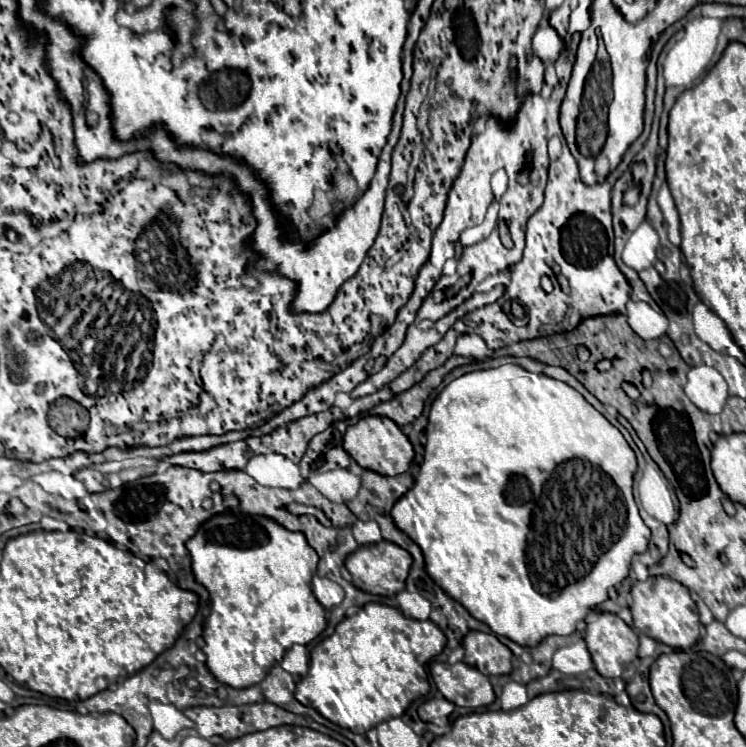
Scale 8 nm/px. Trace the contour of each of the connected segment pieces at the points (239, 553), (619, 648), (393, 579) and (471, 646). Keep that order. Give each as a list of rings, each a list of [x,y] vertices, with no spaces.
[[[229,511],[205,521],[199,533],[187,541],[187,549],[193,559],[195,579],[211,593],[211,615],[207,617],[203,629],[203,653],[207,655],[209,671],[221,683],[243,689],[263,681],[269,669],[283,659],[291,645],[307,645],[325,629],[325,609],[311,591],[311,579],[319,557],[307,545],[303,533],[287,531],[267,517]]]
[[[601,613],[597,621],[589,623],[583,639],[603,677],[621,677],[625,667],[639,657],[637,633],[613,613]]]
[[[381,541],[375,545],[359,547],[355,553],[351,553],[347,557],[345,567],[353,577],[353,585],[359,587],[361,591],[371,593],[371,595],[391,597],[391,595],[397,595],[399,591],[405,589],[405,579],[409,575],[411,563],[413,563],[413,559],[405,549],[401,549],[399,545],[395,545],[391,541]]]
[[[469,631],[463,639],[465,663],[479,669],[483,675],[509,675],[513,653],[495,635]]]

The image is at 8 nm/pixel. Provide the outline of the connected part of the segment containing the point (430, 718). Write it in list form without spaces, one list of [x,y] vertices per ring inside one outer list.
[[[435,697],[419,705],[419,717],[425,723],[433,723],[439,727],[449,727],[449,717],[455,711],[455,705],[443,697]]]

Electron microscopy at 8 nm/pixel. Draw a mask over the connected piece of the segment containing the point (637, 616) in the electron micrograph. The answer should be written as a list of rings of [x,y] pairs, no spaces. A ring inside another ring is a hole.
[[[649,577],[647,581],[637,581],[631,589],[633,623],[637,629],[645,631],[655,641],[661,641],[673,649],[691,649],[701,637],[701,621],[695,601],[685,585],[671,577]]]

